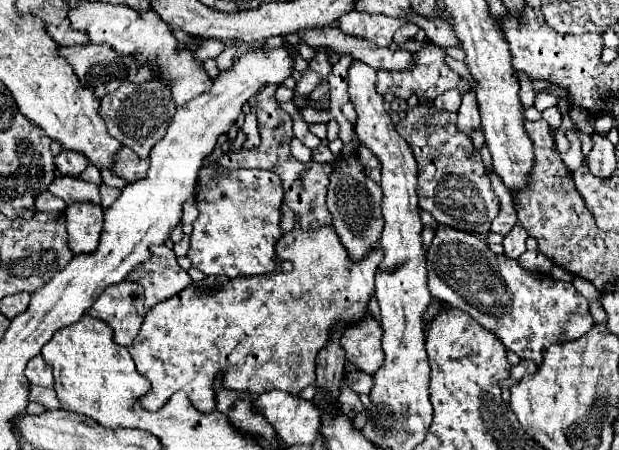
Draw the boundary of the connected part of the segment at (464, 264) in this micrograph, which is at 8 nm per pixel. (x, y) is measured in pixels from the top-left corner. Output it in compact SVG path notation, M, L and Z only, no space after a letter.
M441 226L429 246L427 270L429 270L429 290L433 292L435 298L467 312L483 328L491 330L509 352L515 352L521 360L533 360L537 366L541 366L545 348L549 348L551 344L577 340L579 336L589 332L589 328L593 328L595 324L593 316L589 314L589 302L575 290L571 282L561 282L549 274L523 270L517 260L507 258L503 254L493 254L485 240L469 232Z

